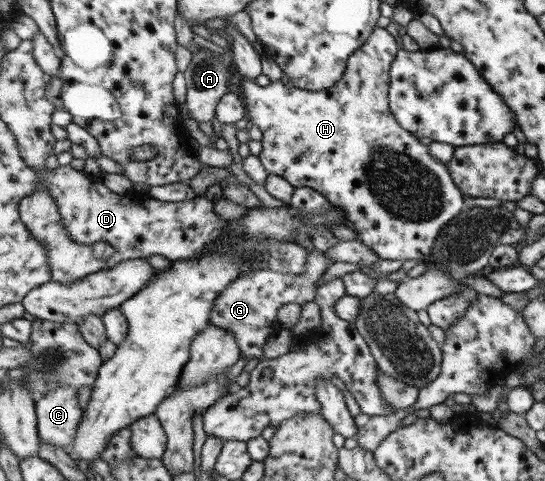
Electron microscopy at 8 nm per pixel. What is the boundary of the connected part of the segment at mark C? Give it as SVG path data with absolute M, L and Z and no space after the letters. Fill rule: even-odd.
M59 386L53 392L47 392L36 407L42 441L70 449L84 418L77 390L71 386Z

